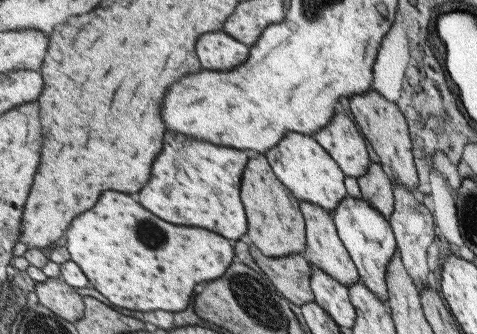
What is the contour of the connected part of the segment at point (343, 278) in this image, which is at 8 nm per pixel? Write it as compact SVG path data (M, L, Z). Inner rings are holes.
M308 201L302 202L302 210L307 220L307 250L302 255L336 282L346 286L358 283L356 267L336 236L330 214Z

